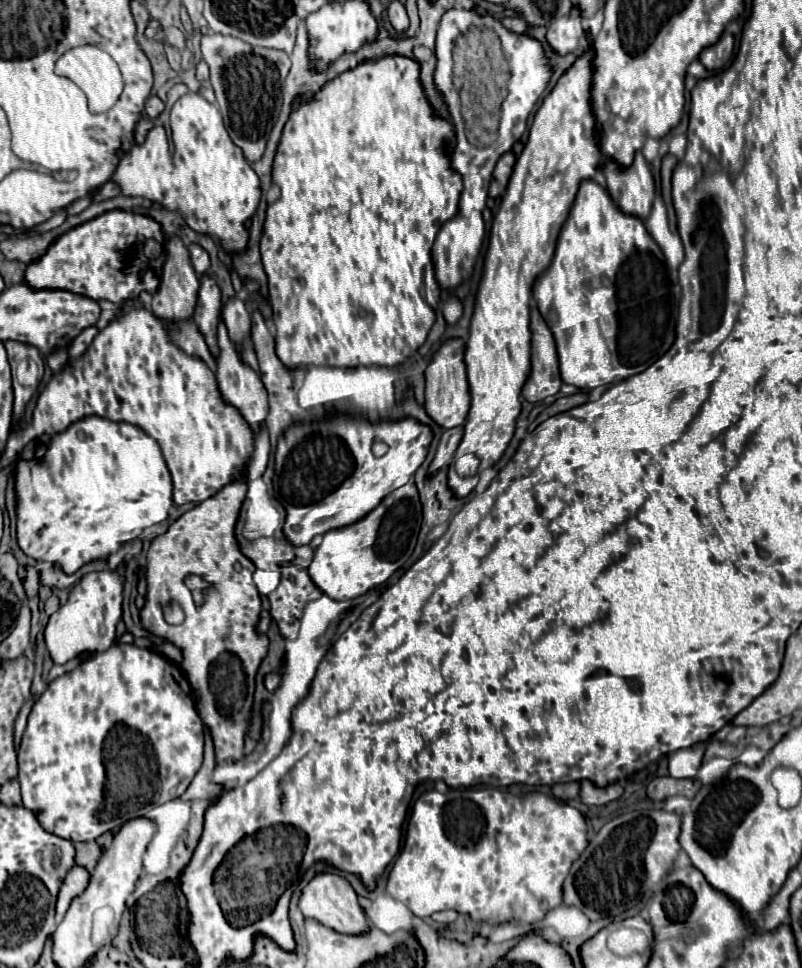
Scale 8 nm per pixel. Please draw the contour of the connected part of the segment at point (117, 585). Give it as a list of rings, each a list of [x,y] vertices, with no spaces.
[[[117,570],[91,572],[73,586],[67,604],[49,616],[45,626],[45,644],[55,664],[65,664],[81,652],[105,652],[115,638],[115,626],[121,620],[123,580]]]

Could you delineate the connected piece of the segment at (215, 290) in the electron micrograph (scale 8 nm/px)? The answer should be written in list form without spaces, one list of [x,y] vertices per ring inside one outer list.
[[[201,274],[201,288],[199,288],[199,300],[195,308],[195,322],[199,326],[199,332],[203,334],[209,352],[213,358],[219,356],[219,346],[217,346],[217,322],[221,314],[221,292],[211,274]]]

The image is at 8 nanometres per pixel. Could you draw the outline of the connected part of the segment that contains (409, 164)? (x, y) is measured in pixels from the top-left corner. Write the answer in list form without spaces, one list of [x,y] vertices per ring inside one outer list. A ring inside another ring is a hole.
[[[387,54],[377,60],[365,60],[355,68],[325,82],[311,100],[295,98],[289,120],[285,122],[281,140],[273,160],[273,184],[281,188],[281,196],[267,206],[267,220],[261,238],[261,256],[265,273],[269,276],[269,300],[273,306],[273,320],[277,326],[277,354],[285,366],[341,366],[357,368],[357,364],[395,366],[403,364],[425,342],[429,328],[435,322],[435,306],[439,304],[439,288],[433,276],[431,246],[439,228],[457,214],[459,196],[463,190],[461,174],[451,168],[451,156],[443,142],[455,142],[453,124],[433,112],[425,88],[421,84],[421,66],[417,60]]]

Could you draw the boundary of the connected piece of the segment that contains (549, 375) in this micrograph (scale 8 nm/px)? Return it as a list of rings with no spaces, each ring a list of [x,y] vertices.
[[[531,308],[531,372],[523,384],[523,398],[529,402],[541,402],[547,396],[555,396],[563,384],[559,374],[559,360],[555,340],[541,318],[537,308]]]

